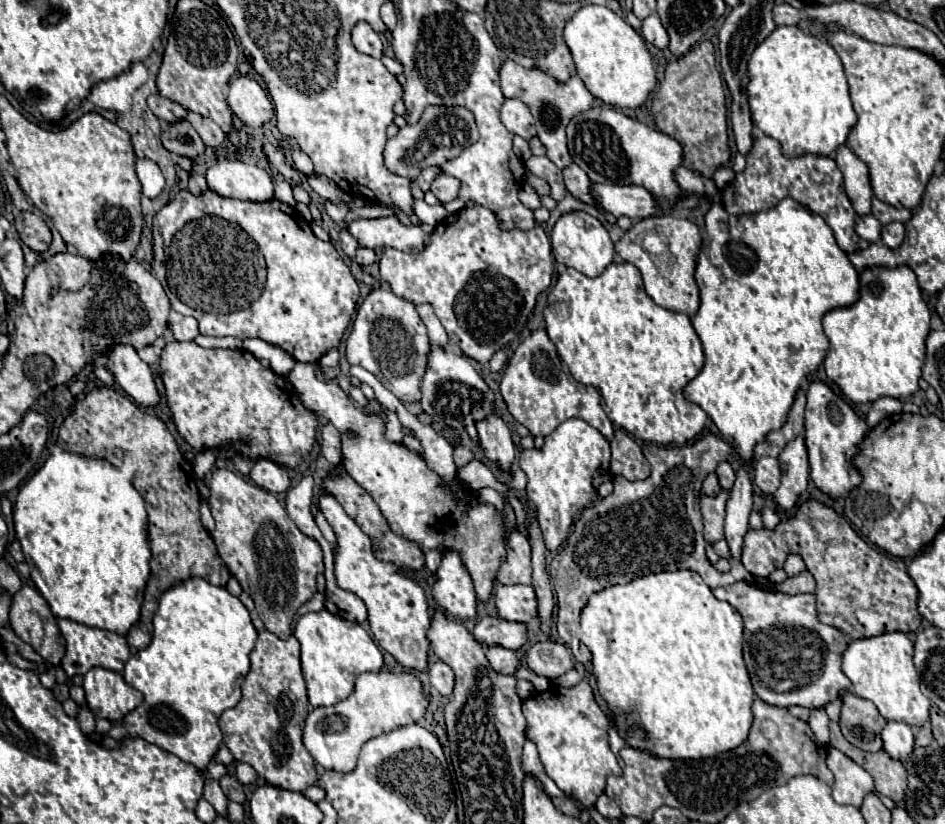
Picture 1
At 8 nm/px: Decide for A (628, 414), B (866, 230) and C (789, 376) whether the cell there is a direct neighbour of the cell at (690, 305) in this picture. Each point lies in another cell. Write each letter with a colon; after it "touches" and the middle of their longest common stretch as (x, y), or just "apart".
A: touches (647, 293)
B: apart
C: touches (694, 275)

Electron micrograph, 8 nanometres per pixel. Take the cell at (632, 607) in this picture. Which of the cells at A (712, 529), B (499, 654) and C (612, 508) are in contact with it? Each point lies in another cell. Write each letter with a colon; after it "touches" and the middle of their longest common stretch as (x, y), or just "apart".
A: apart
B: apart
C: touches (627, 583)

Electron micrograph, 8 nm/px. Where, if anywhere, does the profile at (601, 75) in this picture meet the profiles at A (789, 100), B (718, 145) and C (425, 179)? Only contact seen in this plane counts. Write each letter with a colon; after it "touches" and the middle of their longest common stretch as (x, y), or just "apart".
A: apart
B: touches (654, 91)
C: apart

